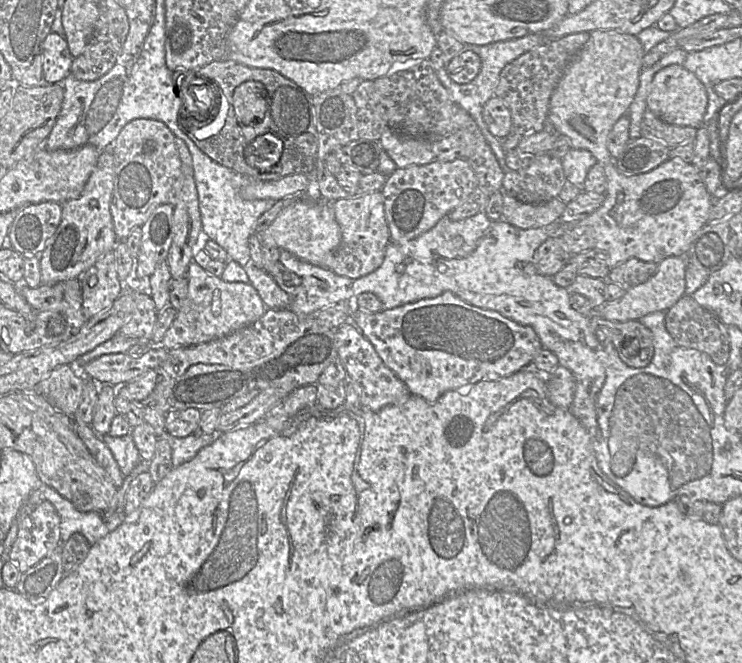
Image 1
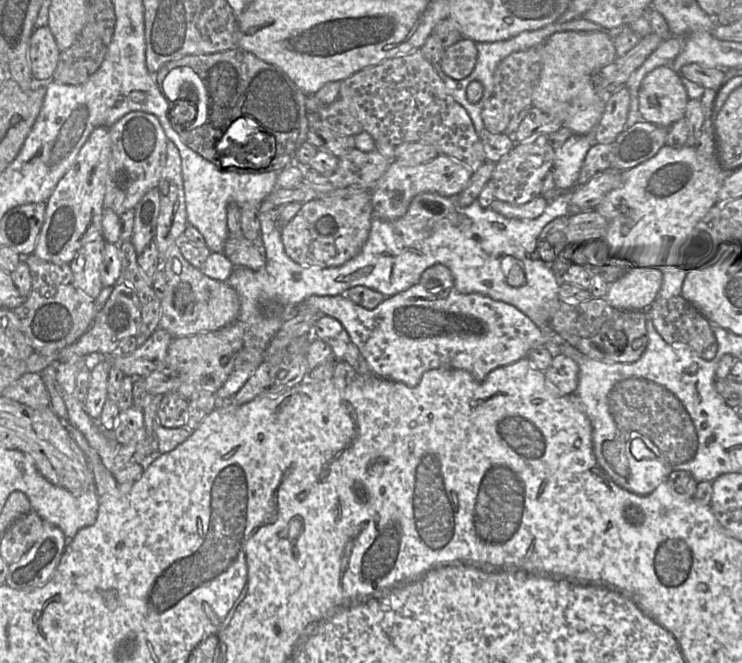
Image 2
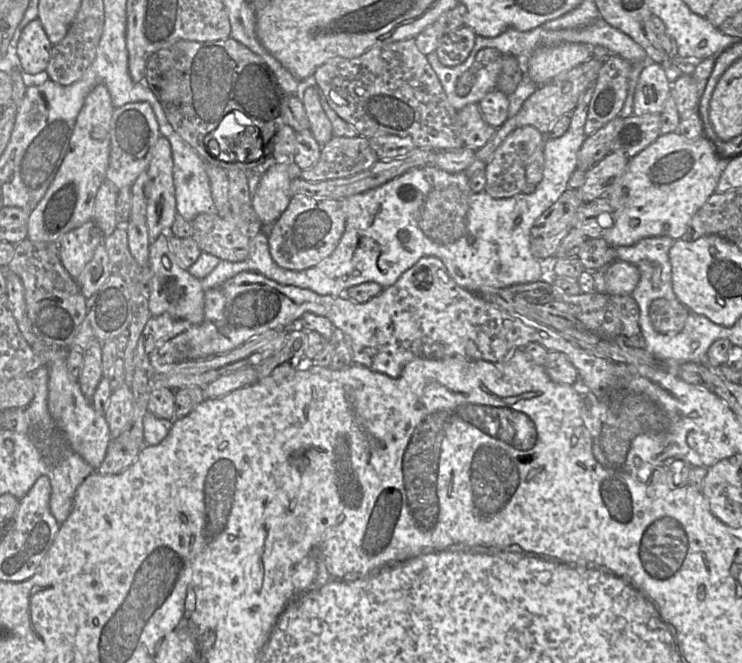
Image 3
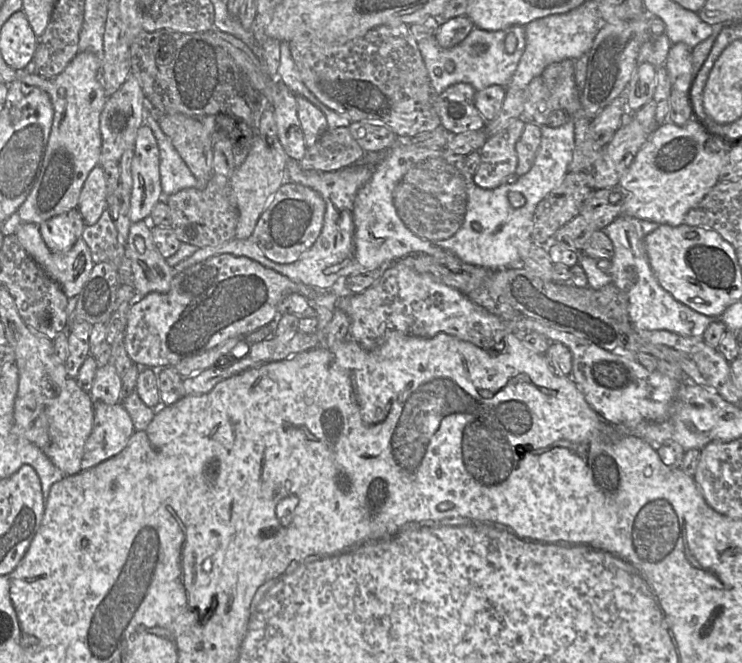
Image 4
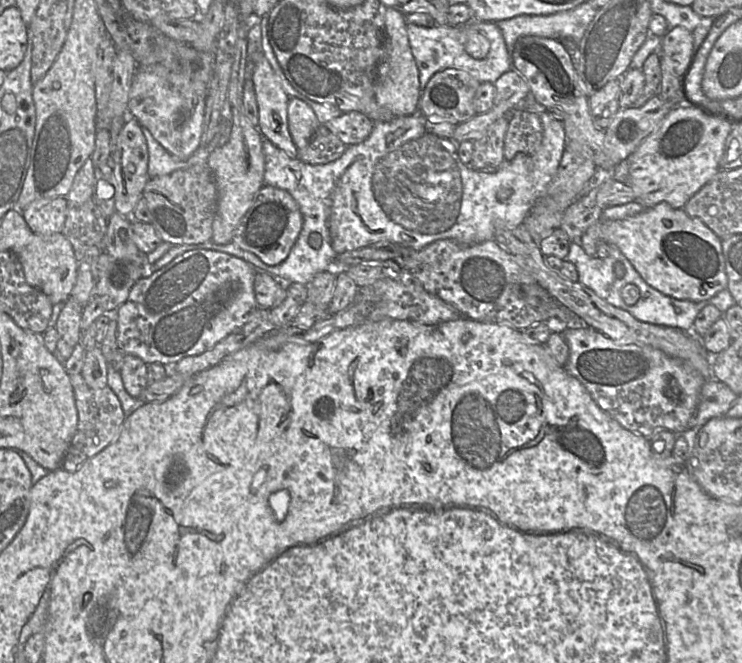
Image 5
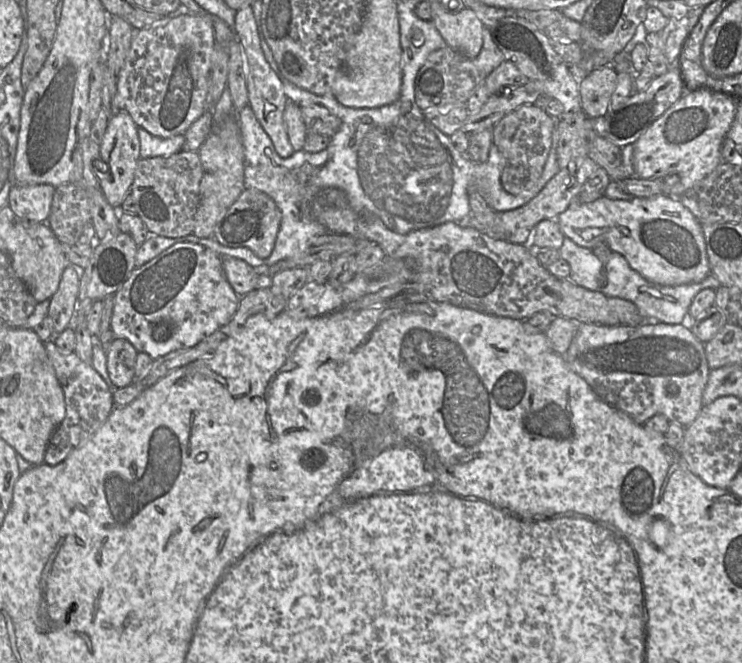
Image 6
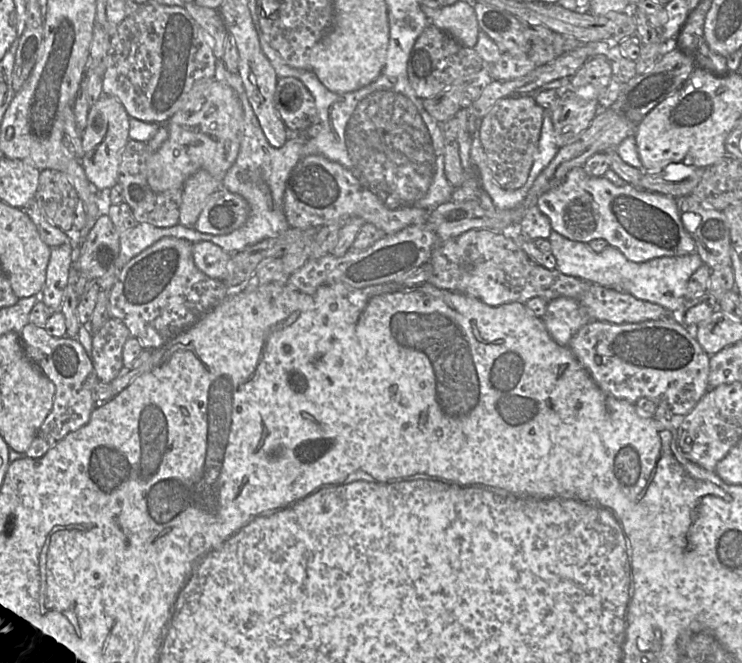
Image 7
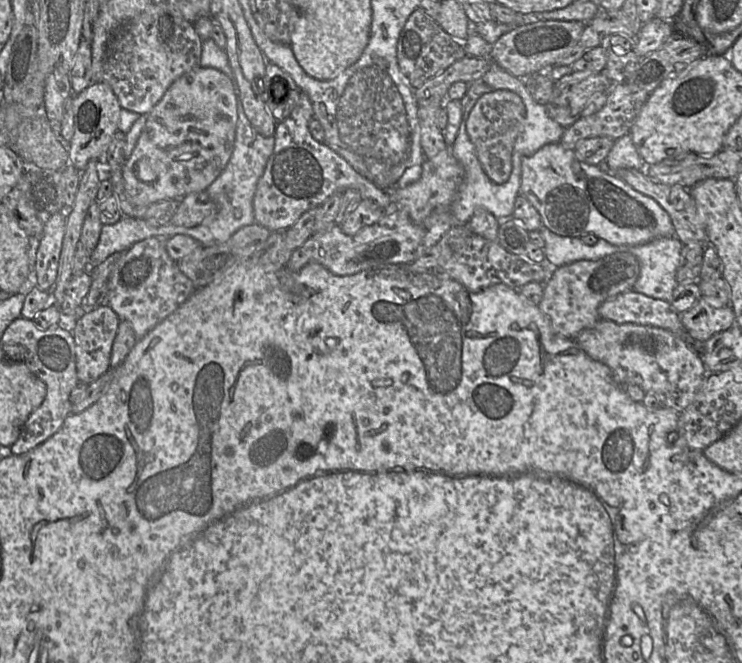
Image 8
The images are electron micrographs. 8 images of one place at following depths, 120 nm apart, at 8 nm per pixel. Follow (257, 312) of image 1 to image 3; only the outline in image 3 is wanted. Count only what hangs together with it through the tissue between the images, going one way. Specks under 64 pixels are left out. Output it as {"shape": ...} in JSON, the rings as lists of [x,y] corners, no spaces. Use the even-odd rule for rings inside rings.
{"shape":[[[167,231],[150,244],[147,269],[150,273],[149,310],[153,316],[169,314],[176,319],[191,323],[201,323],[204,318],[205,291],[202,280],[194,277],[188,269],[181,268],[175,254],[171,251]]]}

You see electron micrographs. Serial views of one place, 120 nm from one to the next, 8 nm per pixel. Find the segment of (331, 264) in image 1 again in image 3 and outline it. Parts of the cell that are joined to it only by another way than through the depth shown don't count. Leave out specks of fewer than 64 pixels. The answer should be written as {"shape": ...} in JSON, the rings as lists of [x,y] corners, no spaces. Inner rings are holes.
{"shape":[[[293,195],[287,208],[275,220],[271,229],[267,230],[270,255],[278,266],[289,270],[304,270],[315,266],[336,249],[345,225],[340,200]]]}

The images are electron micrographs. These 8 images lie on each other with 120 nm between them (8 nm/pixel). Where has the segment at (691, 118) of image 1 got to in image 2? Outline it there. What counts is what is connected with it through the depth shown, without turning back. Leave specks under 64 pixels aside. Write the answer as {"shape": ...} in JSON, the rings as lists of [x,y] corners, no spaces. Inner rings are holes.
{"shape":[[[672,65],[655,68],[641,83],[639,111],[646,121],[658,126],[670,126],[685,118],[690,97]]]}

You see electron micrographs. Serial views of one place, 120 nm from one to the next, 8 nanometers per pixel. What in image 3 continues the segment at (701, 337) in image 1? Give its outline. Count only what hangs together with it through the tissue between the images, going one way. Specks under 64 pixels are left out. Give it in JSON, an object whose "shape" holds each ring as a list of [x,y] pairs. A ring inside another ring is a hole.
{"shape":[[[656,299],[649,310],[650,320],[655,330],[667,335],[675,335],[682,331],[689,313],[690,310],[678,299],[676,301]]]}

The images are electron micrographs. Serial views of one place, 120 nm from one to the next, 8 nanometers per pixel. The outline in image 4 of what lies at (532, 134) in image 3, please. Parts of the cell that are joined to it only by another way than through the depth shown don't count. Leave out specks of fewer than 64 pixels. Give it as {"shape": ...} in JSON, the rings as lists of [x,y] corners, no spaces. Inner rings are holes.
{"shape":[[[514,120],[497,134],[489,136],[479,150],[480,164],[472,179],[483,189],[494,189],[516,177],[518,156],[516,143],[526,121]]]}

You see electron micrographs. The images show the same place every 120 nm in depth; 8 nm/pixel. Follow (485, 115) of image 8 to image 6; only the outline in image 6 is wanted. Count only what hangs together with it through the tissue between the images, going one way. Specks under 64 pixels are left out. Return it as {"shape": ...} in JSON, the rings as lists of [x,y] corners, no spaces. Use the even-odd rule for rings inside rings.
{"shape":[[[532,104],[518,107],[493,126],[493,145],[506,159],[501,184],[508,193],[518,194],[538,180],[550,151],[554,127],[555,119],[543,108]]]}

